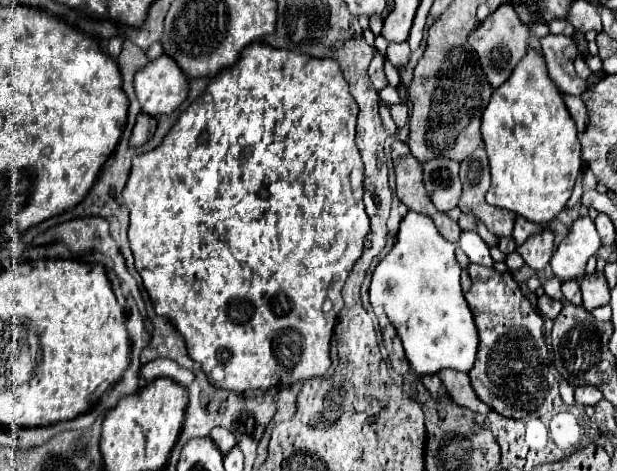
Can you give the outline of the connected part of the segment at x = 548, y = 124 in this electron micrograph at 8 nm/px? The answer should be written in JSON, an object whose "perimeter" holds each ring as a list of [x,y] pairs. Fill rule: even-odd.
{"perimeter":[[[528,49],[510,79],[492,93],[482,115],[482,139],[492,173],[492,187],[486,201],[520,215],[514,223],[514,241],[522,245],[566,207],[576,183],[576,173],[582,171],[576,125],[562,95],[548,79],[542,53]]]}

